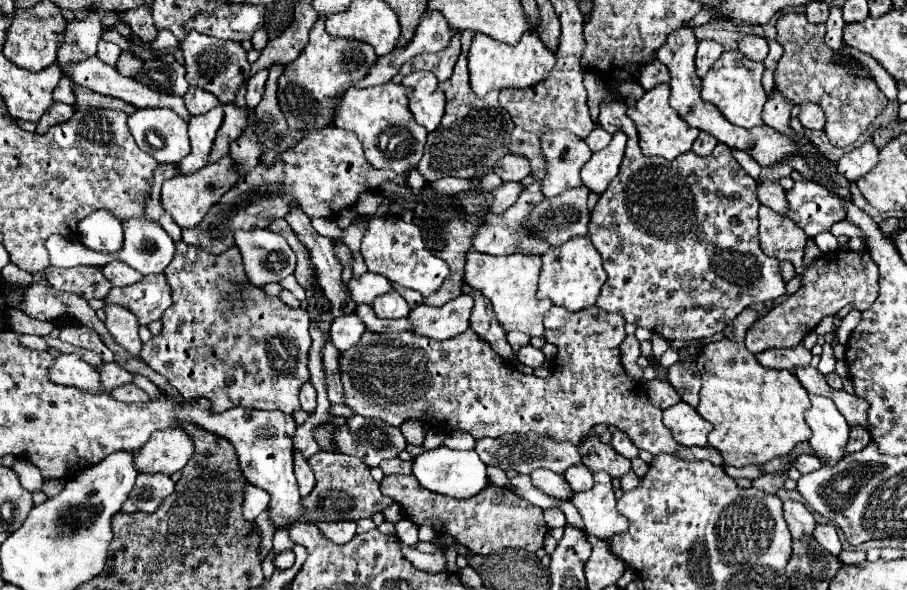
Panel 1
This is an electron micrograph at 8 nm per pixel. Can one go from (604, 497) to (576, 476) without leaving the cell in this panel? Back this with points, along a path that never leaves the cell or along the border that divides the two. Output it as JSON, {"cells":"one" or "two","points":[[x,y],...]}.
{"cells":"two","points":[[573,492],[582,492],[591,489],[594,484],[593,474]]}

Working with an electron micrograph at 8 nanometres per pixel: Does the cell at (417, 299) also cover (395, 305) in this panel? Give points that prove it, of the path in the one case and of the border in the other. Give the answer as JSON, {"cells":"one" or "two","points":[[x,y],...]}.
{"cells":"two","points":[[395,290],[398,290],[402,294],[402,297],[406,300],[406,303],[408,303],[411,310]]}

